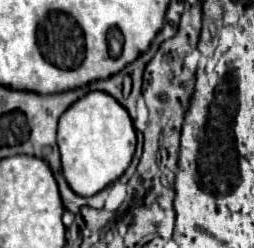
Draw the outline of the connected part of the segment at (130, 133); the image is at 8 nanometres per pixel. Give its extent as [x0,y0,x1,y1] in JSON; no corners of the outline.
[58,92,136,196]

